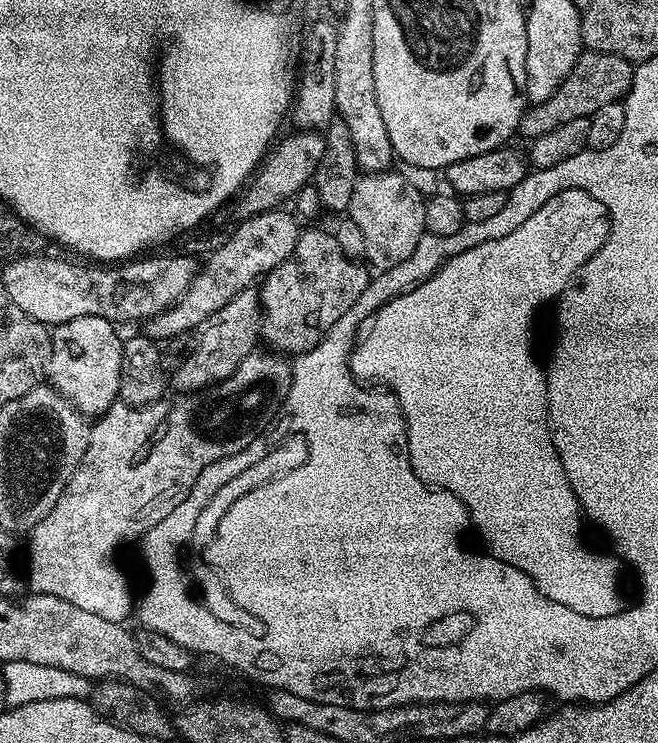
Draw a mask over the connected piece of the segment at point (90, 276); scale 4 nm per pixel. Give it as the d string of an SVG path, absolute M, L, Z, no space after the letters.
M48 255L18 256L9 259L3 268L7 303L49 326L83 316L101 316L113 322L147 322L165 312L171 304L176 304L178 298L186 294L198 271L198 264L188 256L152 256L149 260L136 258L115 266L87 268L84 264L76 264L84 262L73 262L68 258L55 260Z

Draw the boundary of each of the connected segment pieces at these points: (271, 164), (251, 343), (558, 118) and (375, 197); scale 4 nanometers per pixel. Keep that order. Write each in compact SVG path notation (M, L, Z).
M296 130L293 133L293 136L286 137L284 141L281 139L265 155L240 191L228 201L226 211L233 225L246 222L263 212L283 209L287 200L289 203L306 185L313 183L318 166L322 162L322 154L326 150L326 142L316 130Z
M255 287L234 294L234 298L230 298L230 302L222 306L222 310L214 310L214 314L210 314L210 318L206 318L206 322L202 322L194 330L196 345L176 368L176 384L181 388L180 392L199 394L230 378L239 369L239 364L257 351L256 340L258 344L261 339L261 323L260 293Z
M581 51L578 62L574 62L574 70L570 70L562 86L558 86L558 90L554 90L554 94L550 94L546 102L525 107L524 117L520 119L519 135L524 135L525 141L531 142L573 118L593 116L595 112L602 110L602 106L623 101L632 88L633 71L633 61L621 56L609 52Z
M372 170L361 175L354 186L354 198L350 198L347 215L358 226L362 226L362 235L366 238L364 256L373 269L383 270L398 266L398 262L406 262L410 254L414 254L414 246L426 235L426 196L420 193L400 172L392 170Z

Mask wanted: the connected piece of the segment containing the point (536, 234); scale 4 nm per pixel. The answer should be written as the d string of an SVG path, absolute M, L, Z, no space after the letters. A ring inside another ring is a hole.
M567 188L542 210L534 210L530 218L526 218L518 230L506 234L503 238L494 238L450 258L434 275L423 280L421 284L413 284L408 291L401 296L395 296L390 302L386 302L372 316L366 317L356 331L356 345L352 347L352 356L348 364L352 367L352 374L357 381L377 380L385 384L385 389L390 390L391 395L400 401L400 409L404 412L404 421L408 427L408 453L414 474L423 484L431 484L433 488L441 488L450 494L454 494L468 507L468 519L480 531L480 536L489 544L491 555L504 560L510 566L522 570L534 582L534 586L543 596L574 610L574 614L586 614L586 618L610 618L614 614L624 611L629 607L630 599L624 593L624 568L621 557L615 554L603 556L600 552L591 552L584 548L584 540L580 537L580 516L582 509L580 499L574 494L570 482L566 478L566 470L558 458L558 450L552 441L552 429L548 422L547 408L547 384L548 378L542 377L536 371L535 364L530 361L527 351L528 320L529 313L540 304L541 300L547 300L553 292L557 292L564 281L571 276L572 269L584 260L600 244L605 232L604 210L596 200L586 196L583 192L577 192L574 188Z

